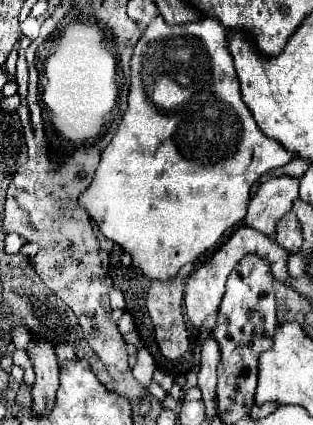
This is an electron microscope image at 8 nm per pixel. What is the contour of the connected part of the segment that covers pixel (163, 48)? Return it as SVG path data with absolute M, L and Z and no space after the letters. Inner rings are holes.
M155 16L149 26L145 28L141 40L137 42L135 50L133 50L133 56L131 56L131 86L129 86L129 106L127 106L127 112L123 114L123 120L119 124L119 130L117 134L113 136L113 140L109 142L109 146L103 150L101 154L101 162L99 162L99 168L95 170L95 176L93 176L93 182L91 186L79 196L79 204L89 212L89 216L99 224L101 232L113 240L115 244L119 244L127 254L131 254L133 258L133 266L137 266L145 276L153 278L153 280L171 280L175 278L175 274L179 272L181 266L193 262L197 256L201 256L205 250L213 248L221 238L223 234L233 228L235 224L241 224L241 220L245 218L247 214L247 202L249 202L249 188L251 184L267 170L273 170L273 168L281 168L285 164L289 164L291 160L295 158L293 152L287 152L283 148L281 142L265 136L261 132L261 128L255 124L253 120L253 114L249 112L249 108L243 104L241 100L241 92L239 92L239 78L237 78L237 72L235 72L235 66L233 66L233 58L227 50L227 30L221 26L221 22L217 18L203 18L199 22L189 22L189 24L165 24L165 20L159 16ZM159 74L167 74L171 76L175 82L179 84L185 84L185 88L191 88L193 90L193 98L177 108L177 110L159 110L157 106L151 104L151 100L147 98L147 94L151 92L151 86L153 86L153 80L159 76Z

